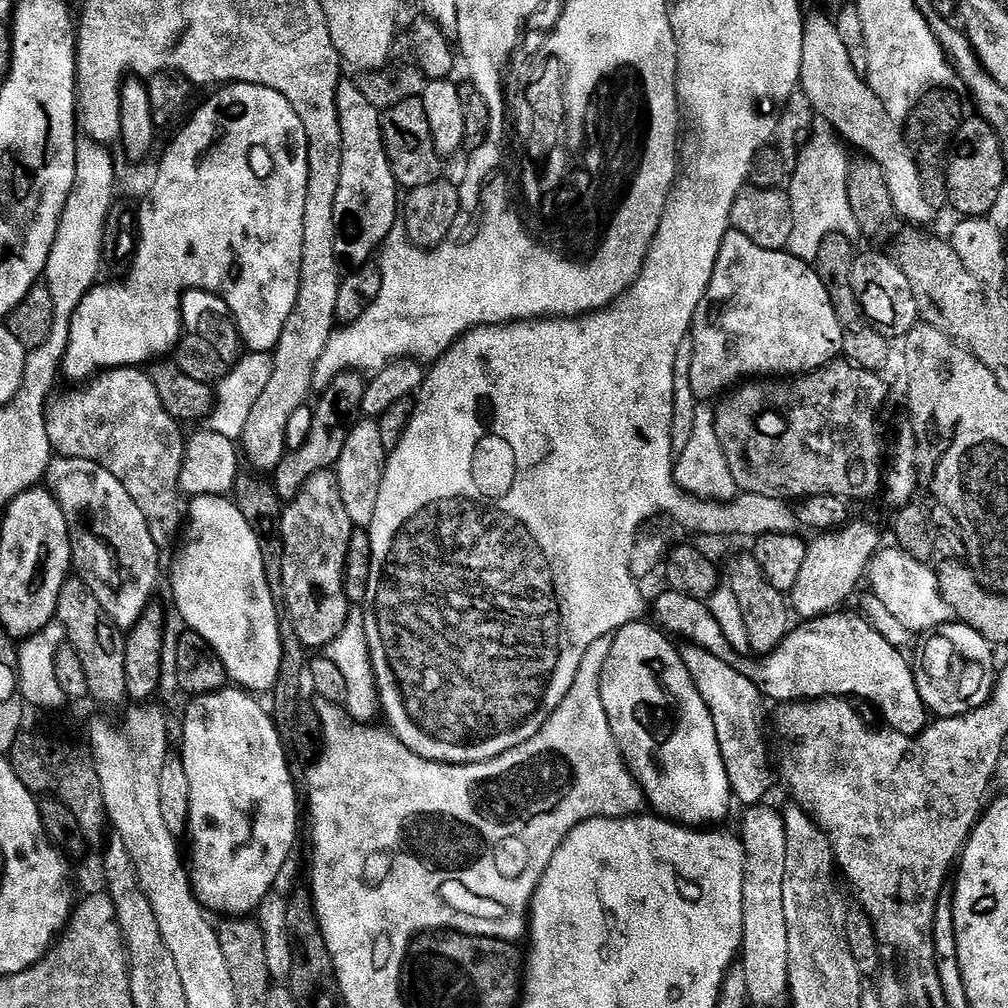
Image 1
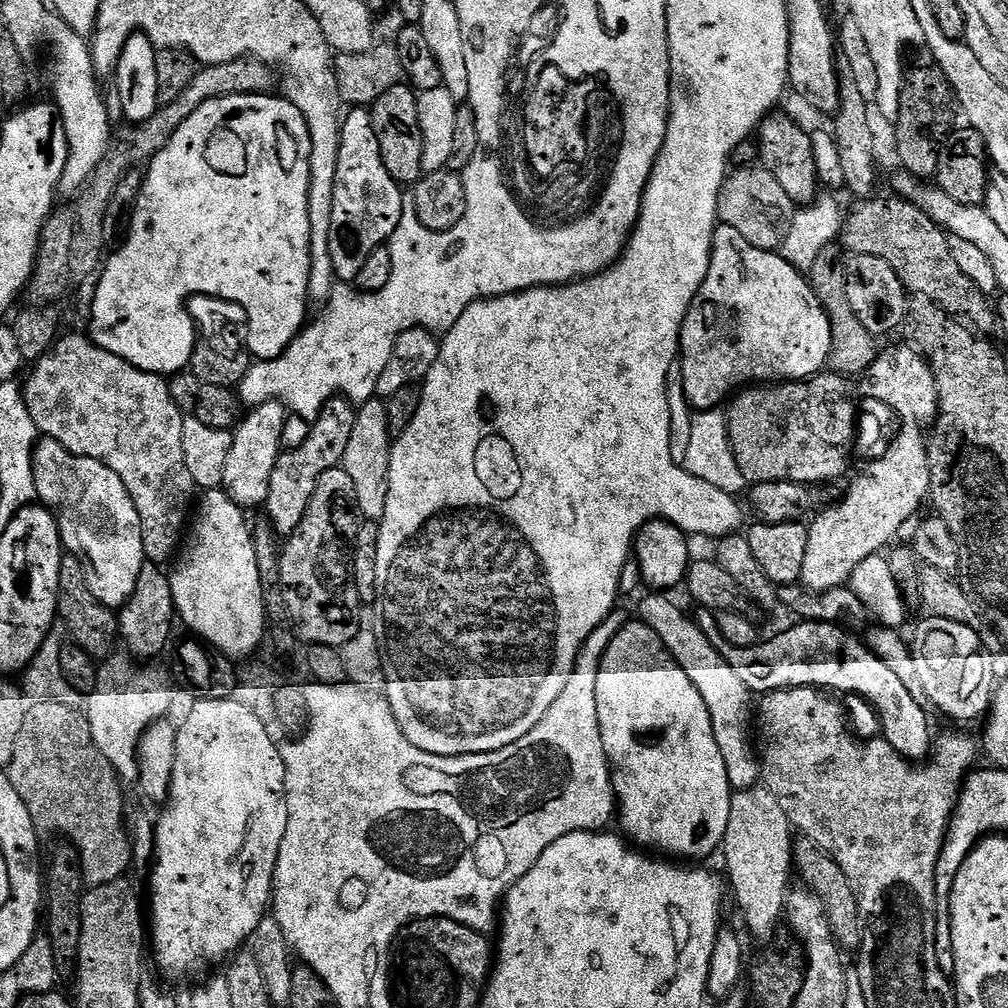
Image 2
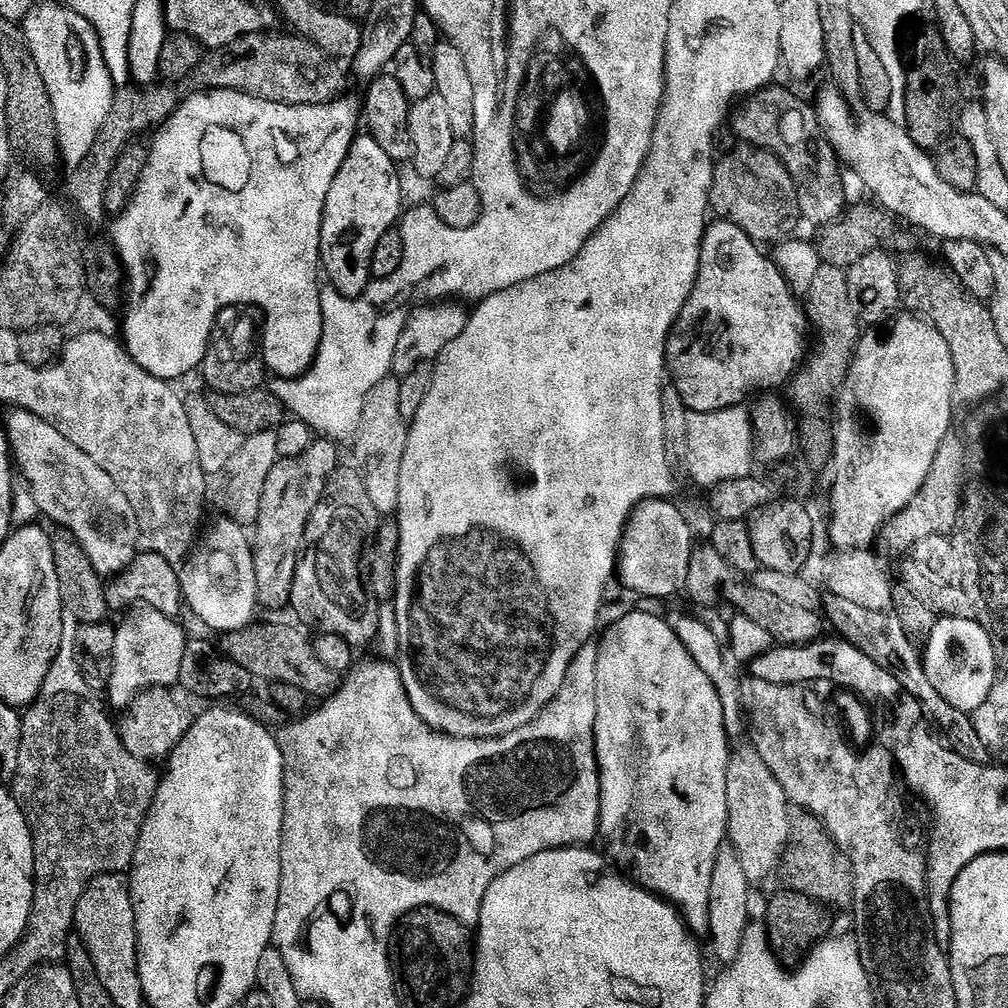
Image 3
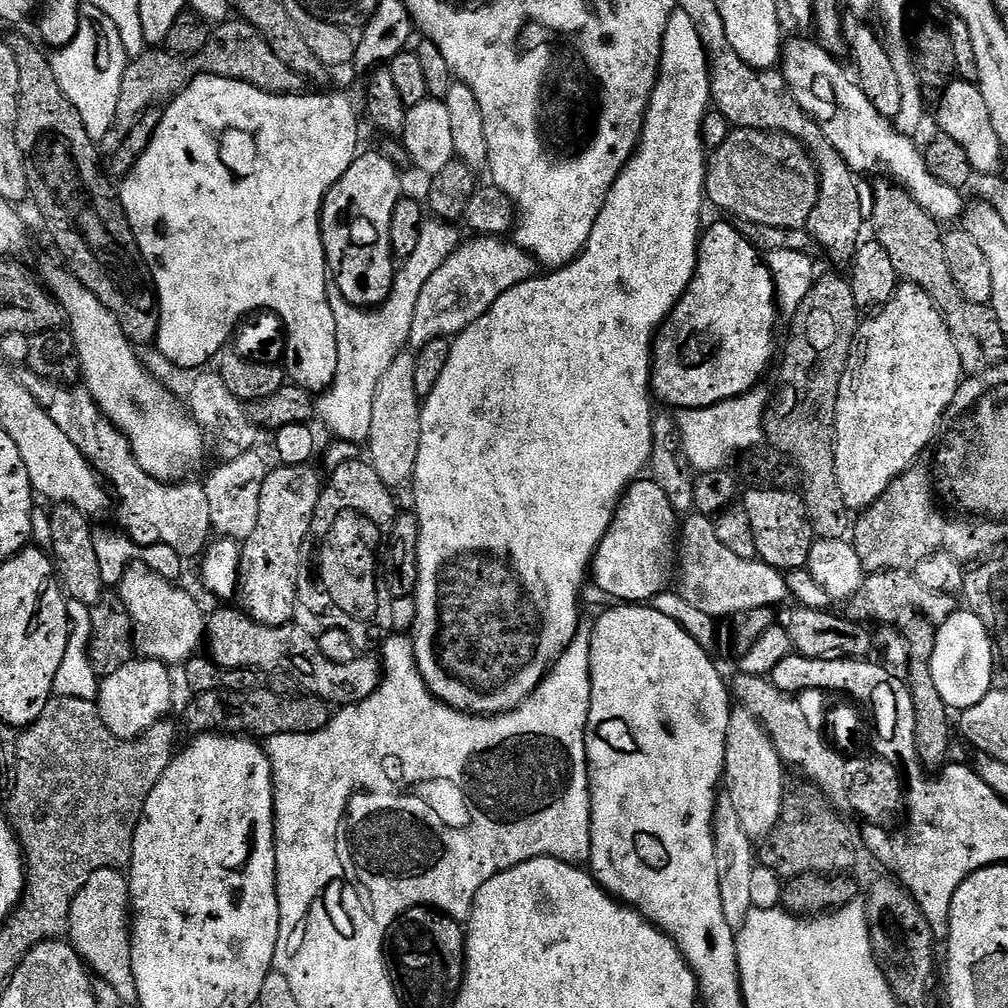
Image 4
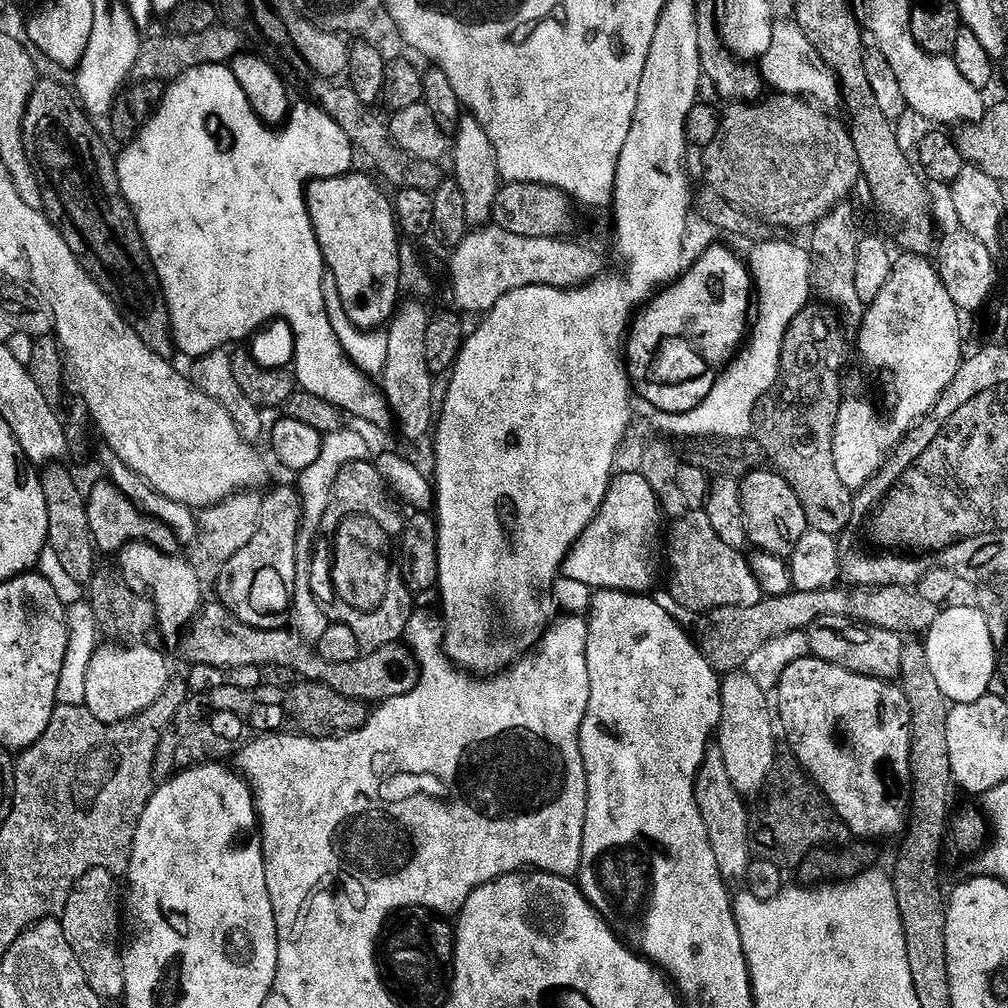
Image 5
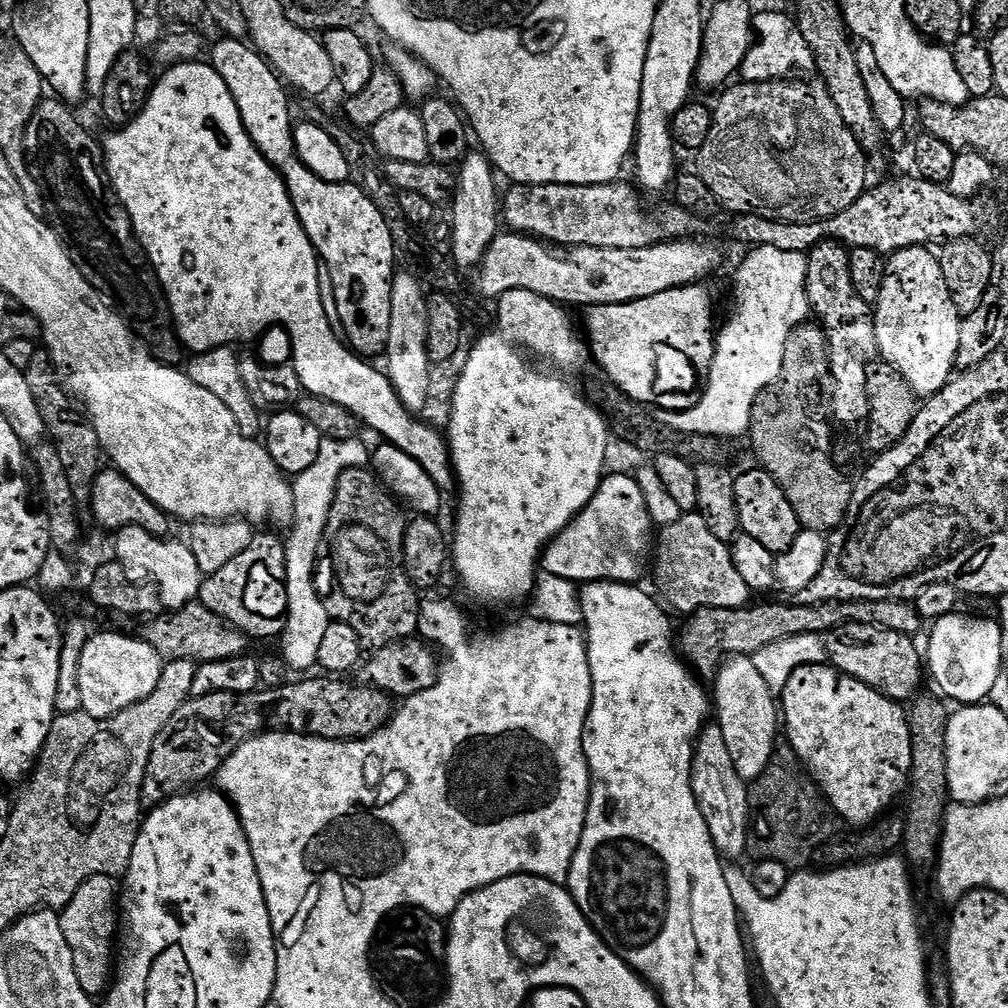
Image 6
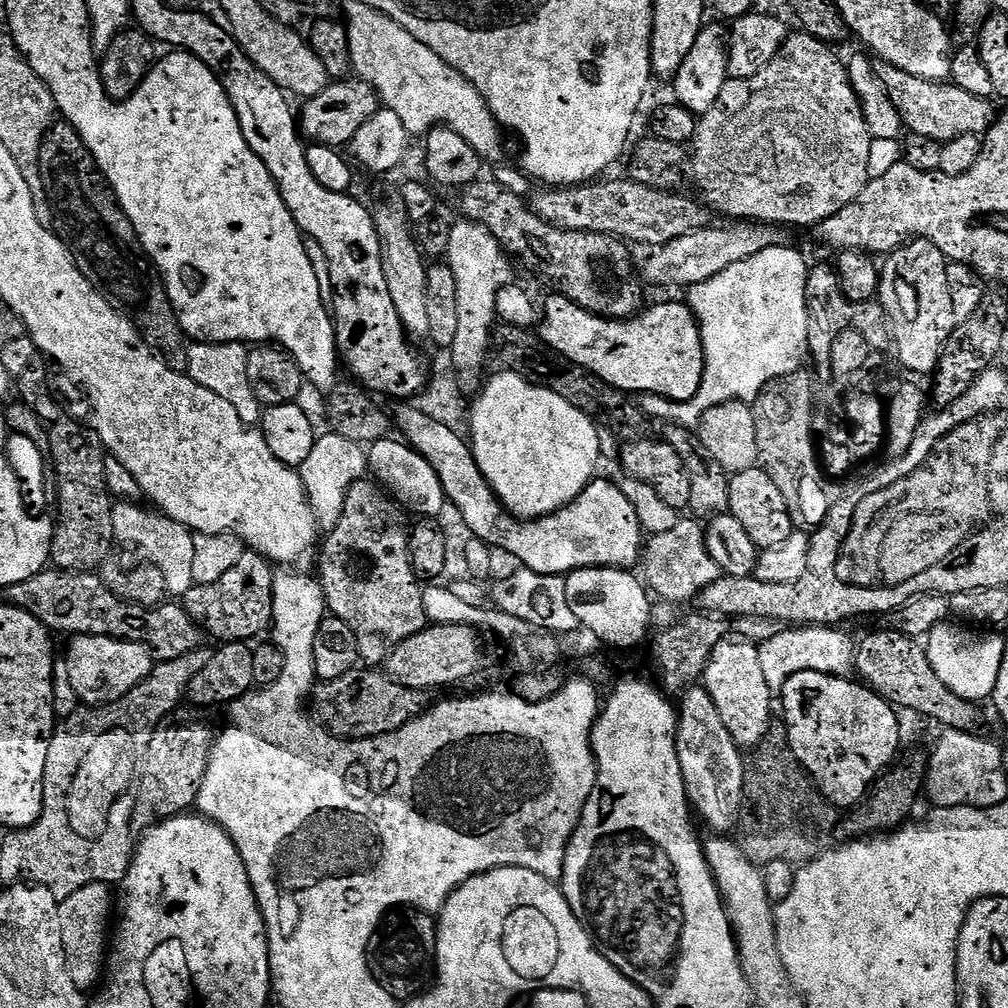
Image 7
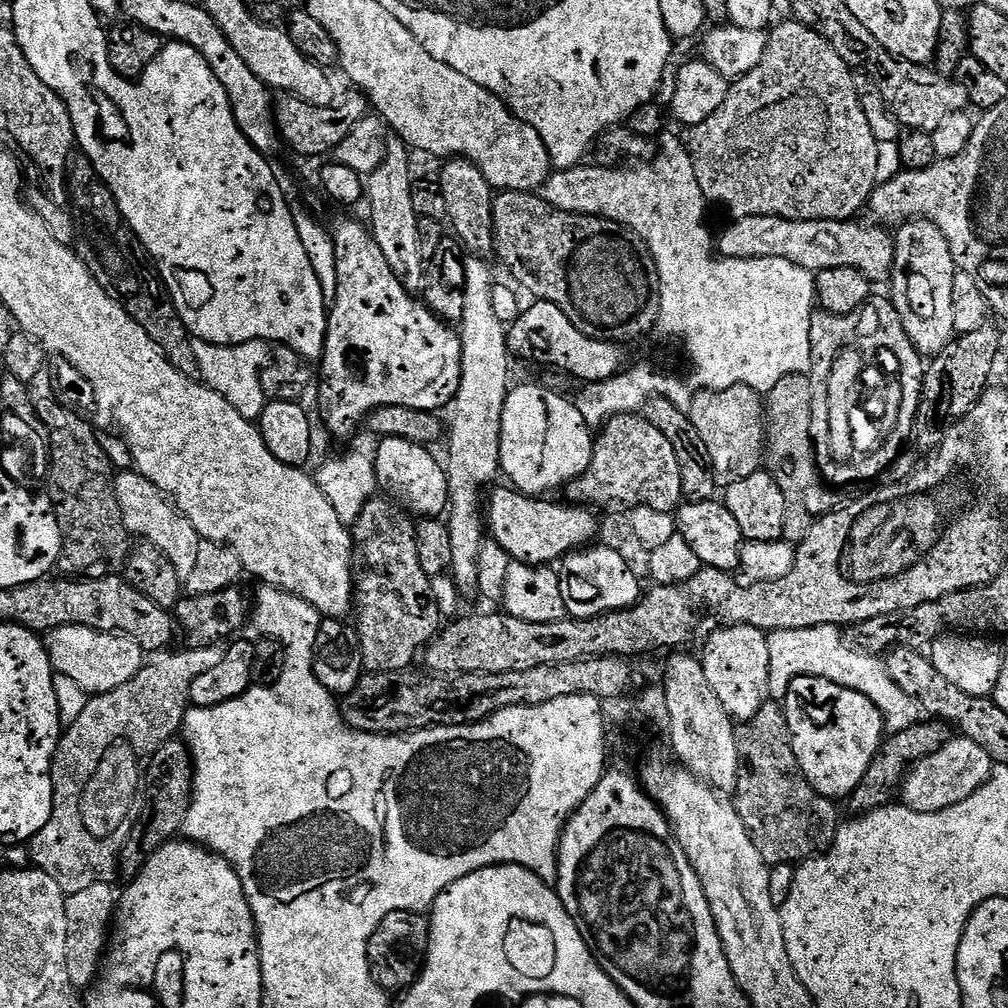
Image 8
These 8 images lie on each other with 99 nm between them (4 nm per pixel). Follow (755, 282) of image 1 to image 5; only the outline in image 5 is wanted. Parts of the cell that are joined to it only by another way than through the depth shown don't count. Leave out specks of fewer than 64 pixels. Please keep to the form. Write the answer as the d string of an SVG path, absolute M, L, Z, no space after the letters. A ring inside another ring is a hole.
M720 244L706 249L693 264L691 261L690 267L679 280L653 296L635 317L626 344L626 367L635 395L659 412L689 412L701 404L706 394L714 390L721 372L741 351L750 328L753 308L754 281L747 263Z

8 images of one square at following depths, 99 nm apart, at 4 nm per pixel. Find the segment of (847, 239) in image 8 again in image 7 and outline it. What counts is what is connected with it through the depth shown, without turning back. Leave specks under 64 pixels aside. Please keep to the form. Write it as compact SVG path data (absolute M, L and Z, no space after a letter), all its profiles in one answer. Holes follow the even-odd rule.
M724 222L721 228L716 227L696 228L690 234L655 249L651 253L652 257L644 264L643 283L657 284L660 288L687 290L722 274L722 270L734 266L734 262L754 258L754 254L762 254L762 250L779 248L785 243L784 236L780 233L783 231L771 224Z

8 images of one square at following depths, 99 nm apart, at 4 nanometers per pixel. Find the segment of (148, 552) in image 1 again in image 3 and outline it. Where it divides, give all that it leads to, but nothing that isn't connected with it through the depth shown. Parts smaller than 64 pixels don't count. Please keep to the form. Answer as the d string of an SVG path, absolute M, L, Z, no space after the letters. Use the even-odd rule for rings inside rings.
M13 407L8 416L6 433L10 443L10 452L14 457L15 467L24 475L23 483L32 489L34 502L40 507L40 516L50 519L63 531L69 532L86 550L96 573L102 578L115 578L128 567L128 563L138 555L138 547L142 540L140 523L136 520L134 506L130 506L130 498L122 494L118 482L90 458L66 434L62 434L53 424L30 414L24 408Z

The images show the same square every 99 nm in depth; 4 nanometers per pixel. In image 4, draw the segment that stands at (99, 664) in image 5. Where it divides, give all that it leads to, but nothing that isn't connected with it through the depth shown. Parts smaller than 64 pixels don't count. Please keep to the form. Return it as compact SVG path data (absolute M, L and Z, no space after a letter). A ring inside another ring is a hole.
M132 658L122 670L114 670L114 674L100 680L100 695L98 697L98 711L100 720L120 740L138 740L143 732L148 732L159 720L165 719L172 708L172 676L169 665L160 660L145 660Z

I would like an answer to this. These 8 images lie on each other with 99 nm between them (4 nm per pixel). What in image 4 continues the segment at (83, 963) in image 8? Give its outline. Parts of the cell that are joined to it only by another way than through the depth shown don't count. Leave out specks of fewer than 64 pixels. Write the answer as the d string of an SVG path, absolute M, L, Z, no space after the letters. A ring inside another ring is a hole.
M117 868L96 870L75 896L68 919L68 940L85 965L101 980L113 986L129 1006L138 1002L134 981L130 929L129 884L127 875Z

